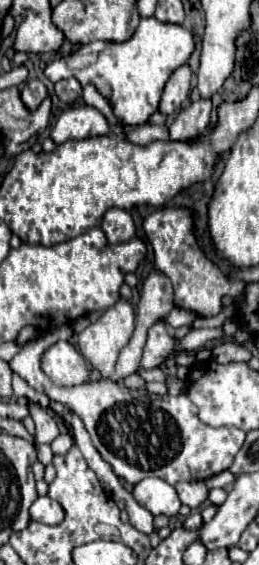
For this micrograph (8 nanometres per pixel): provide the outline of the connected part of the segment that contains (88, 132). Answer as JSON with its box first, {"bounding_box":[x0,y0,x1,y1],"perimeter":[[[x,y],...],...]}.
{"bounding_box":[50,106,110,144],"perimeter":[[[76,106],[60,114],[50,138],[54,144],[64,144],[66,140],[84,140],[104,134],[110,134],[110,126],[102,112],[90,106]]]}

